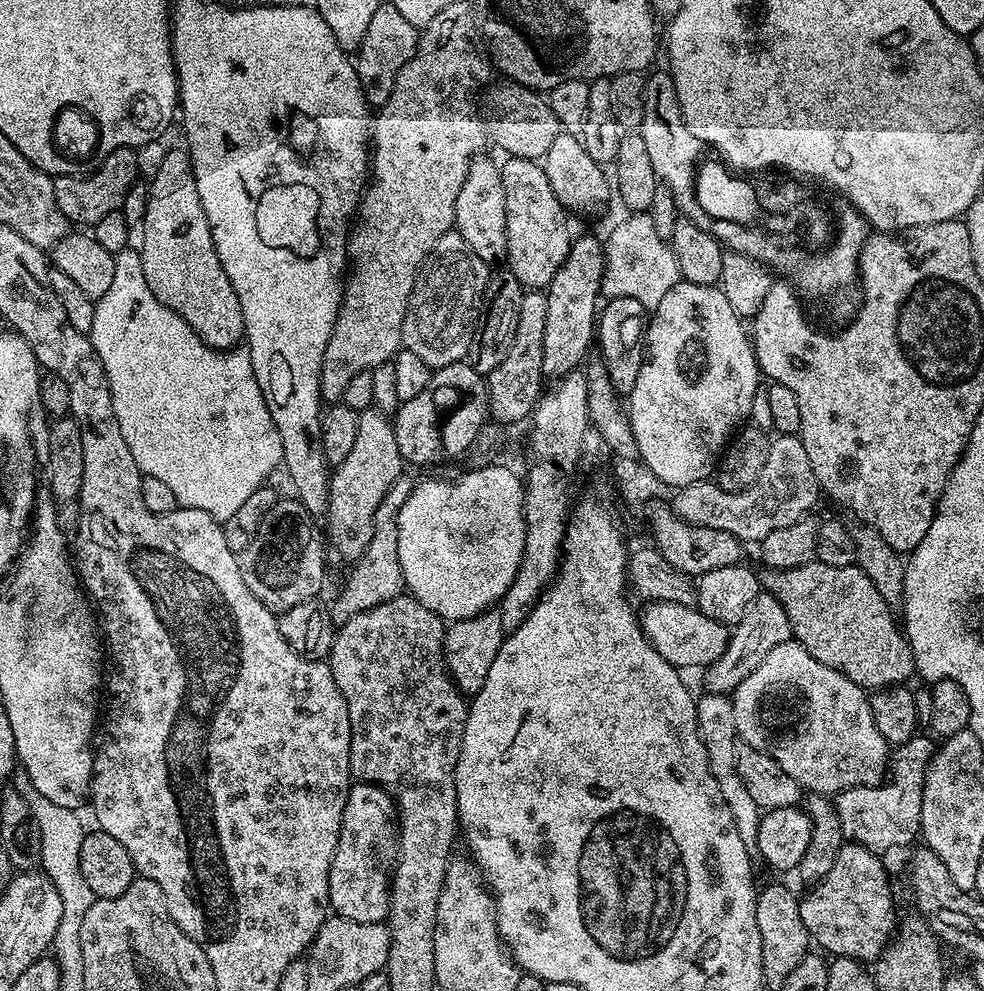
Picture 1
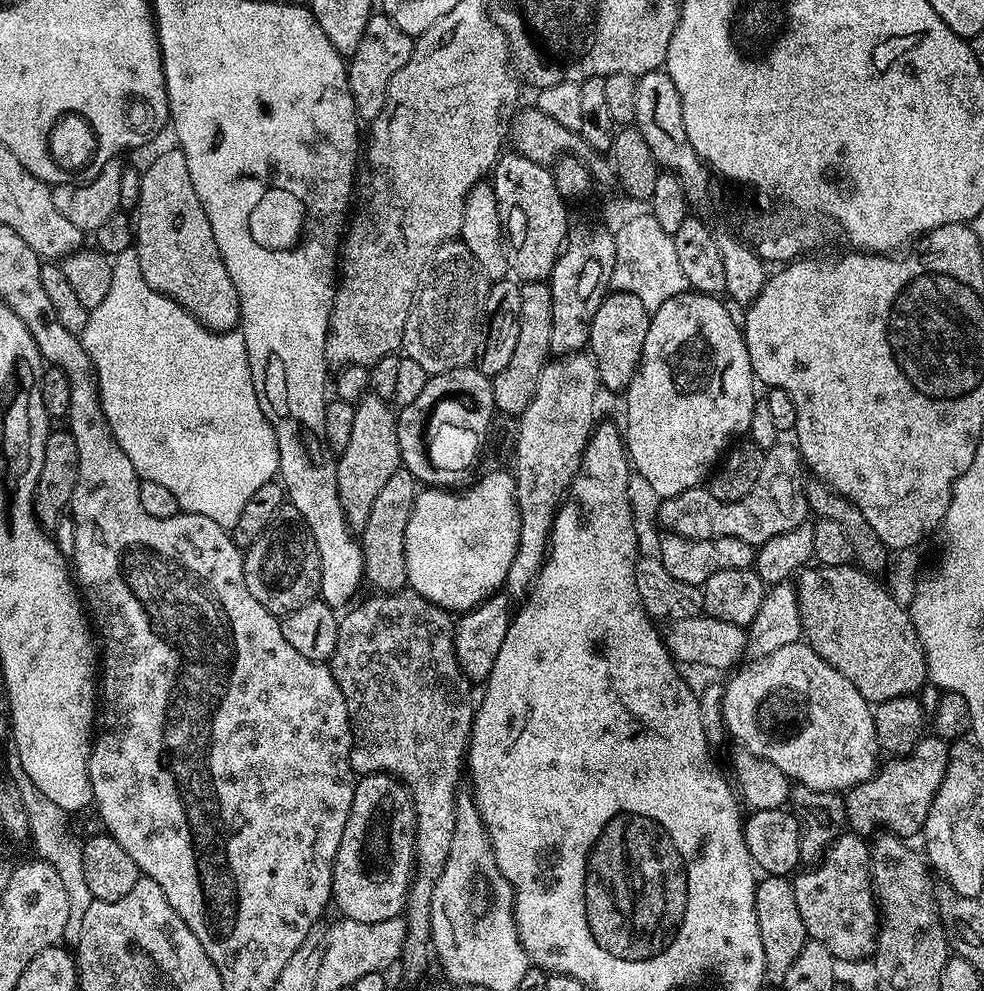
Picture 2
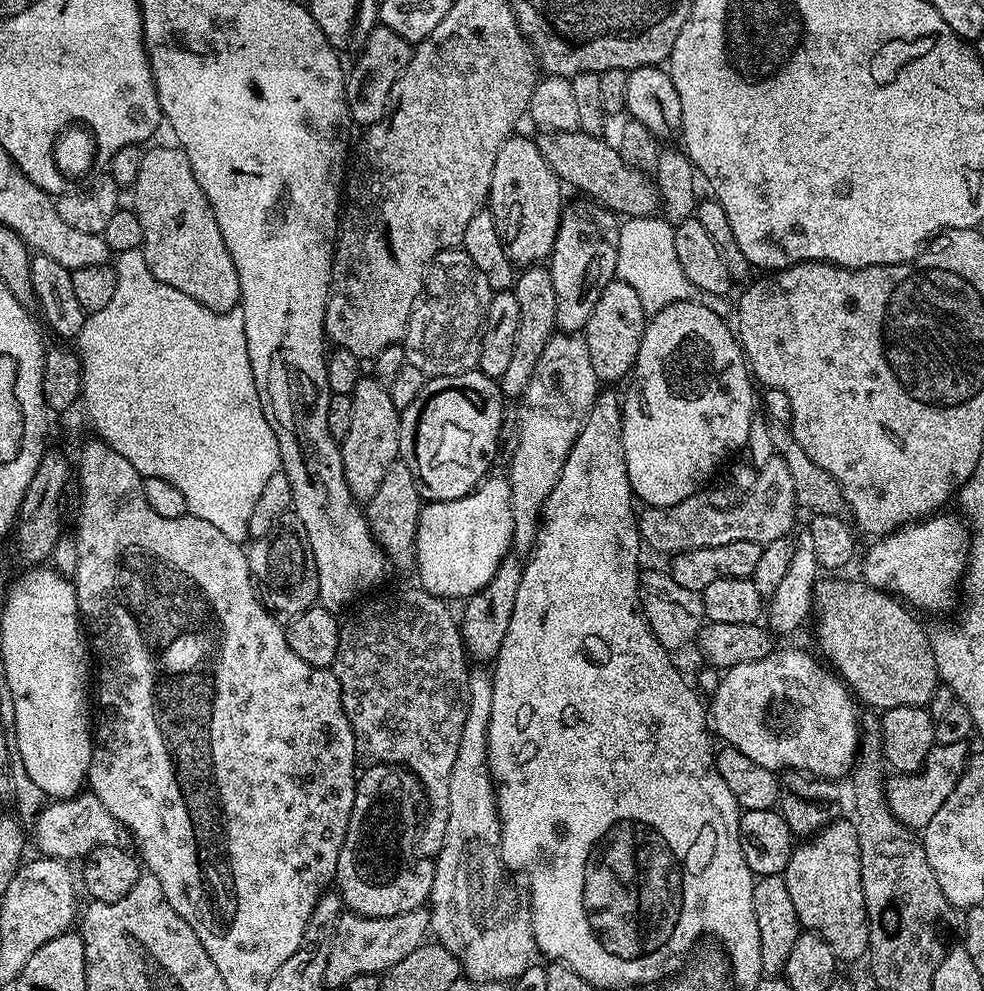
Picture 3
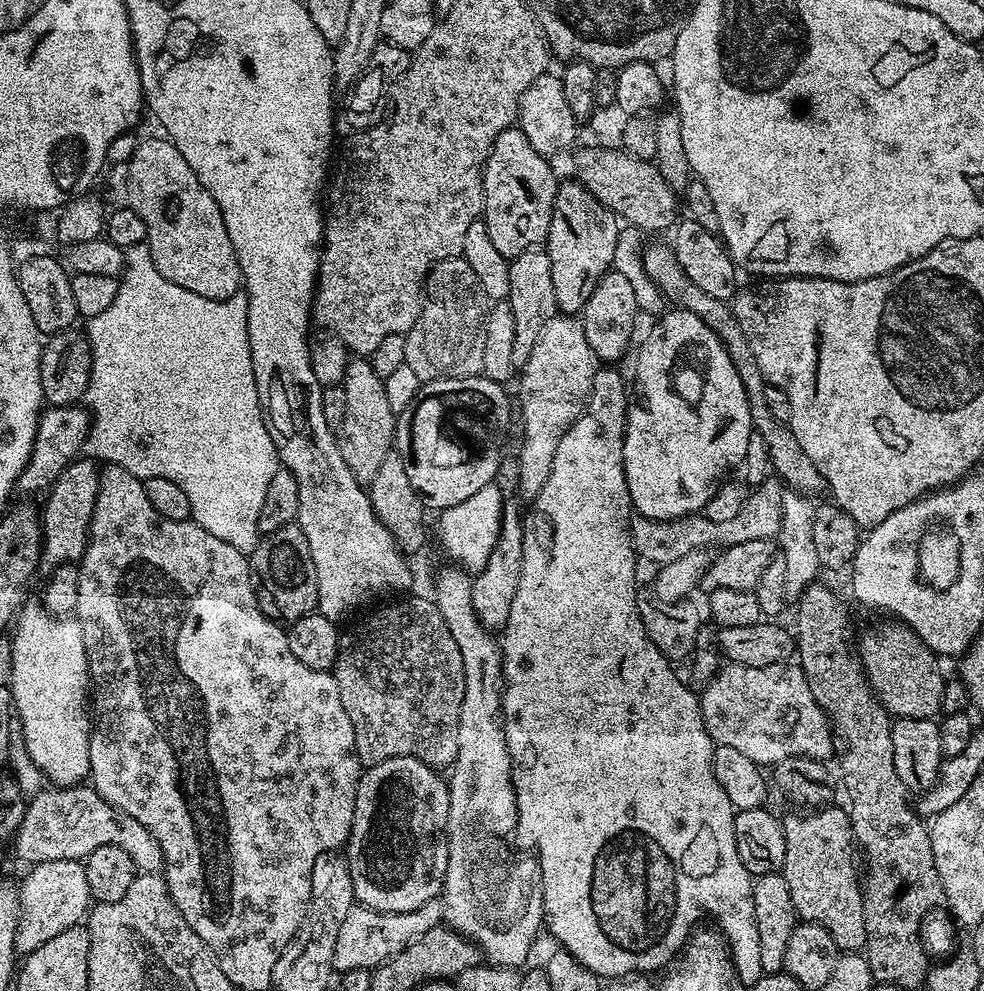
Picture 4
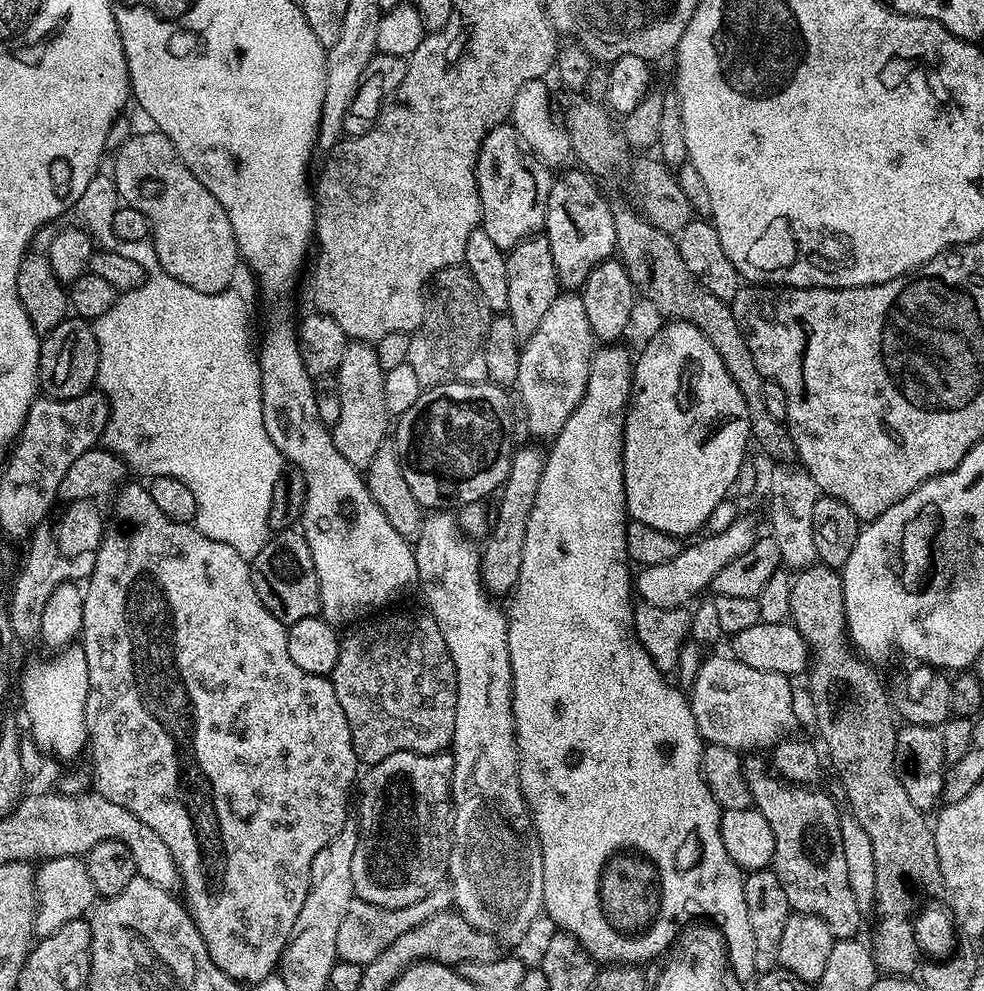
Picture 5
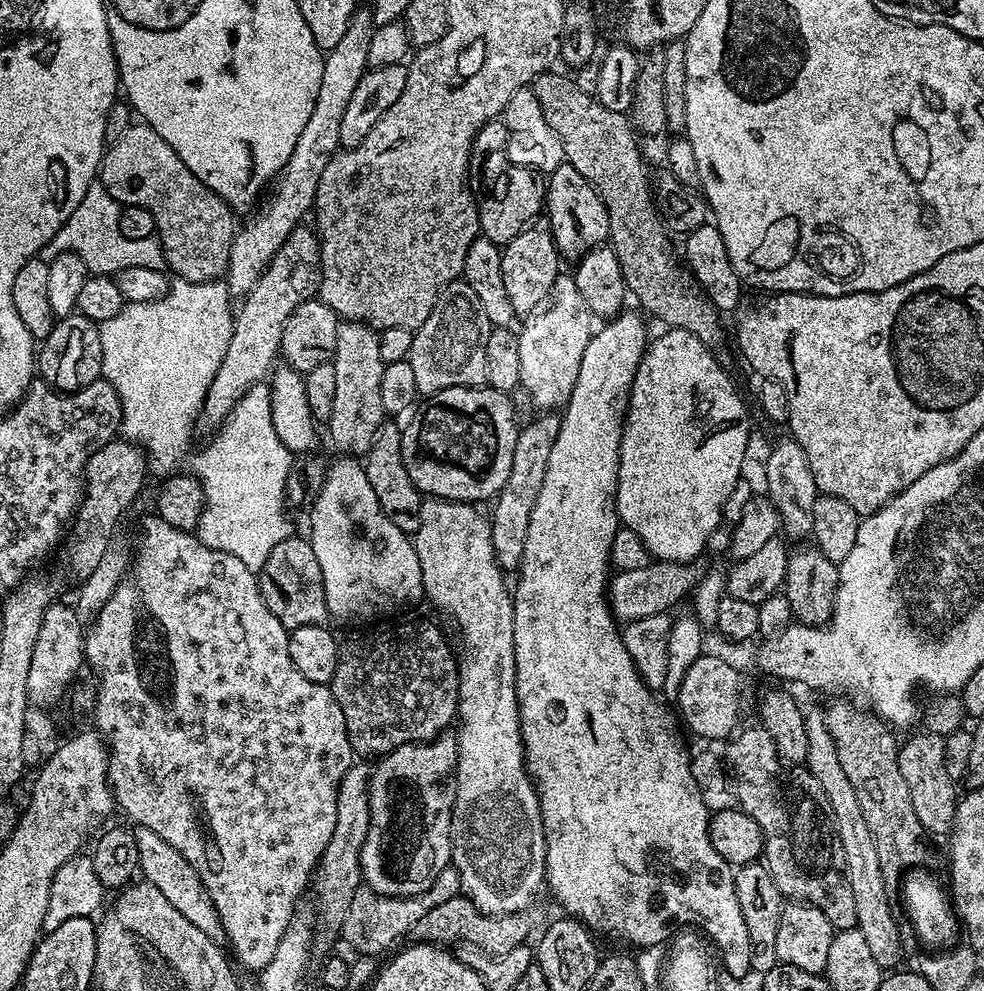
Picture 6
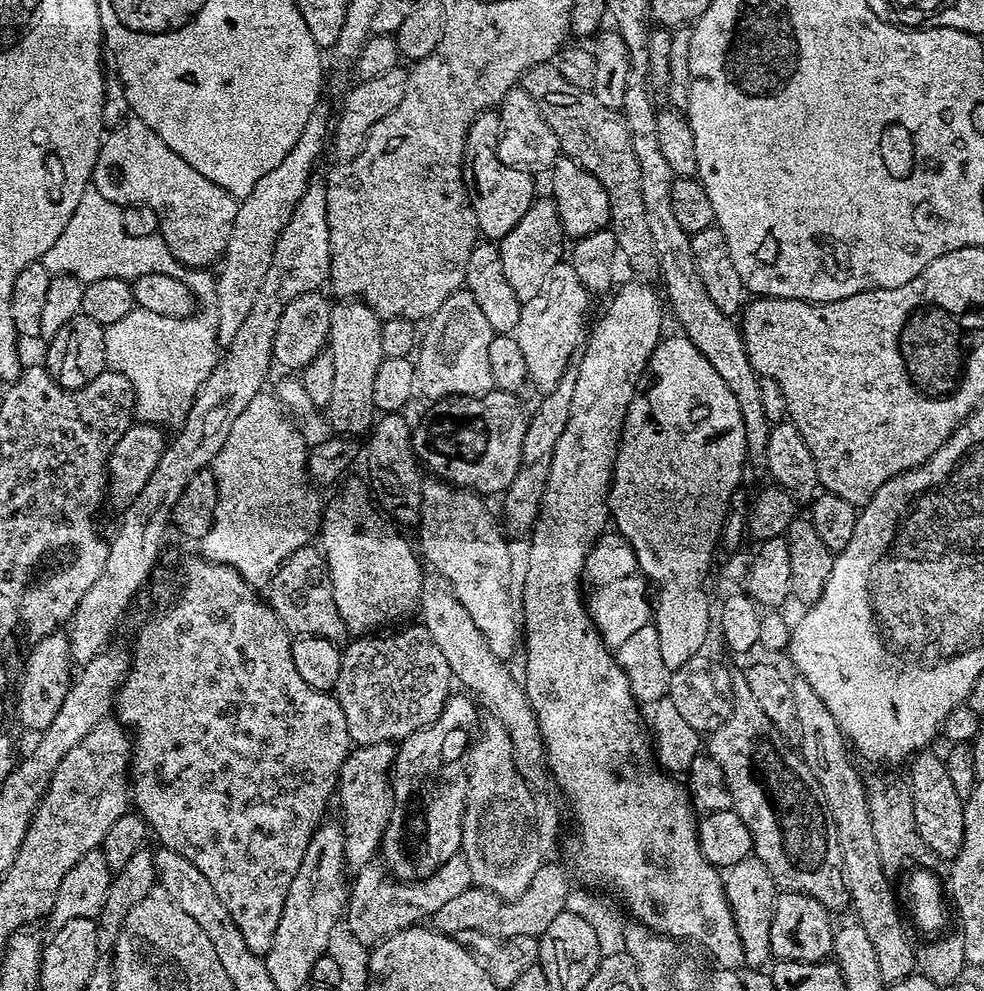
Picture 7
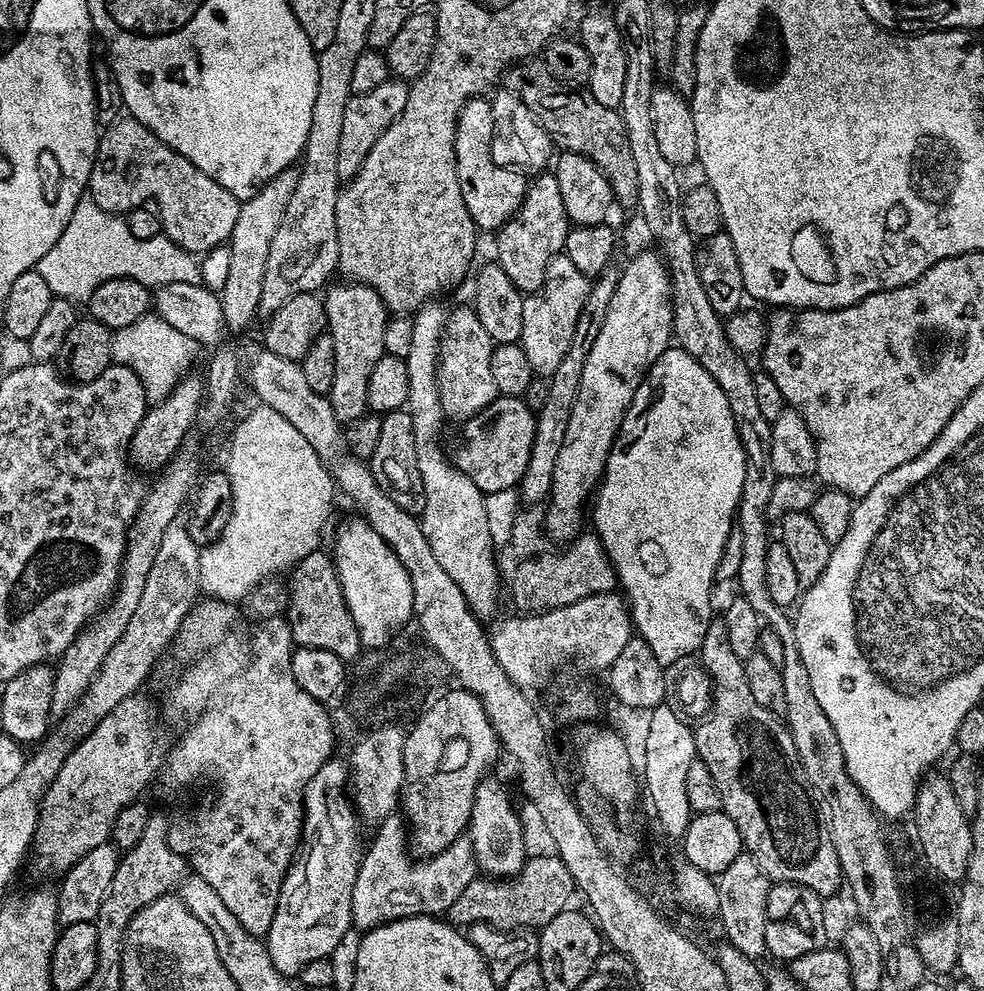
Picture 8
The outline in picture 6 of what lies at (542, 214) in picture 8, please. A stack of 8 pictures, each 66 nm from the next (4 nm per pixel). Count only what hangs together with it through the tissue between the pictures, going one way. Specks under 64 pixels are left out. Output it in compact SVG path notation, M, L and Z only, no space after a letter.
M544 222L529 224L522 230L522 234L503 245L500 257L502 282L506 282L506 295L510 297L510 306L514 306L517 317L527 317L543 305L550 286L554 286L556 277L562 272L562 257L552 237L552 229Z

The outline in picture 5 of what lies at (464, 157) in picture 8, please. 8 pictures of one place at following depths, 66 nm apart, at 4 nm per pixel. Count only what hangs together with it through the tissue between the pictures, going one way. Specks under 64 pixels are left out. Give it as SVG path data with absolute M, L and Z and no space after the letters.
M511 123L494 126L486 134L476 159L476 185L480 195L480 222L494 246L510 250L543 229L553 179L553 169L526 151Z

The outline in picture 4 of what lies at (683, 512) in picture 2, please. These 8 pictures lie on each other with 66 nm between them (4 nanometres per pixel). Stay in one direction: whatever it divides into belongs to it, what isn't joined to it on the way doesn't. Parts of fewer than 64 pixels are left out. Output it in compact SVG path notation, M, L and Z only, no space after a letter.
M779 479L764 480L747 493L742 510L728 521L713 522L705 514L683 516L677 520L655 520L639 514L632 518L632 545L641 561L653 560L656 566L675 562L699 548L723 550L738 542L772 540L779 537L782 526L782 498L786 488Z

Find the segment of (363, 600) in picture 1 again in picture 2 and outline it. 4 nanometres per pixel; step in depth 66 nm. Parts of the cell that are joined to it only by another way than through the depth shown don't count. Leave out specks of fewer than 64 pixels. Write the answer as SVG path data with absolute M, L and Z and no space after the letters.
M401 467L394 474L390 474L390 479L388 479L385 484L382 486L382 490L378 490L378 498L374 498L374 506L370 506L370 518L366 518L366 526L359 533L358 539L360 542L361 548L364 550L364 579L370 585L373 584L375 591L377 593L383 594L386 592L398 592L401 591L408 583L408 575L406 574L406 522L410 522L410 510L414 506L418 495L418 481L414 474L410 474L408 469Z

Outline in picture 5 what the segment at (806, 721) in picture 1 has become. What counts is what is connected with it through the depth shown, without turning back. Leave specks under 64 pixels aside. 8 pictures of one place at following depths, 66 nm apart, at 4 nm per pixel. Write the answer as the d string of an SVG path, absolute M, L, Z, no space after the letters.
M712 656L703 661L690 686L690 699L696 729L709 744L726 746L737 750L771 750L793 731L792 723L796 720L796 712L792 709L792 684L789 677L777 672L754 670L754 666L746 666L742 661L724 656Z

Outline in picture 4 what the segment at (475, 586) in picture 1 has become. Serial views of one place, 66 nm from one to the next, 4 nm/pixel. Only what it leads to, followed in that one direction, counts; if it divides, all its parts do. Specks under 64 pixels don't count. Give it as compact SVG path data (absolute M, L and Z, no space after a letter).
M495 483L482 486L478 494L466 498L466 502L458 502L458 506L443 509L439 513L440 521L434 524L434 536L440 539L440 548L449 556L453 565L459 566L469 574L475 574L486 566L486 560L490 558L490 552L494 550L494 544L498 542L500 523L502 522L502 510L506 499L496 489Z

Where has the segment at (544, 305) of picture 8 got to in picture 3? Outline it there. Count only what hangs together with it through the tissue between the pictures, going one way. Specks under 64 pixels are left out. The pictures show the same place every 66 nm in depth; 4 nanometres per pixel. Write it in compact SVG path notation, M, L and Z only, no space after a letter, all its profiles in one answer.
M553 334L538 358L538 366L534 366L530 386L526 386L519 401L518 448L510 457L509 464L512 465L508 472L506 471L510 486L510 510L514 514L512 543L517 553L531 553L546 498L550 490L554 490L554 482L558 482L562 474L562 466L566 464L566 458L594 406L597 395L598 381L583 335Z

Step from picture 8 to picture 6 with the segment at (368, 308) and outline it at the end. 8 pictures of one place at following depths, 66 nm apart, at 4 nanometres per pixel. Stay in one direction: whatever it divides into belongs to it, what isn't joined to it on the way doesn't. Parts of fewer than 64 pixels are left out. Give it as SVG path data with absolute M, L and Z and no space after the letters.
M356 320L341 323L338 330L338 346L331 363L334 366L334 410L330 410L330 418L326 421L326 428L332 435L332 440L341 448L341 453L351 454L353 457L363 457L370 450L374 442L374 434L378 426L385 423L386 413L382 406L382 353L378 351L380 337L377 329L360 324Z

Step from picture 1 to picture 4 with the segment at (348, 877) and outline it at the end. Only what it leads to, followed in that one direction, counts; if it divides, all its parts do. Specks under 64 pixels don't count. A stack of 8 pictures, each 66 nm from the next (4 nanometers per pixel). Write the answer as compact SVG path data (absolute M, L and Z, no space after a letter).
M388 756L365 767L360 773L360 781L356 784L356 801L354 802L354 818L352 829L346 845L346 859L350 870L352 894L357 905L373 908L375 912L409 912L418 910L418 906L426 906L426 902L437 899L444 891L446 866L448 865L448 815L450 814L450 794L448 780L437 769L430 767L413 756Z

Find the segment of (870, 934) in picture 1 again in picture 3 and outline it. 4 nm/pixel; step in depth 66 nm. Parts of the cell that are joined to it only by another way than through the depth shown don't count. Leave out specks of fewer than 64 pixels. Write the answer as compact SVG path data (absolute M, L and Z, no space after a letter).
M837 818L815 836L797 843L790 854L790 862L783 870L786 890L794 901L794 910L798 910L801 929L817 932L834 950L837 961L856 960L868 951L868 919L862 894L862 870L860 869L860 851L856 837L856 825L851 819Z

